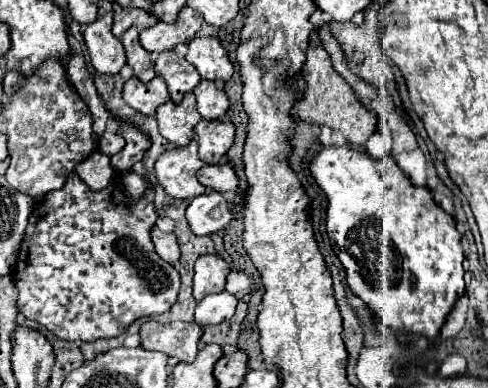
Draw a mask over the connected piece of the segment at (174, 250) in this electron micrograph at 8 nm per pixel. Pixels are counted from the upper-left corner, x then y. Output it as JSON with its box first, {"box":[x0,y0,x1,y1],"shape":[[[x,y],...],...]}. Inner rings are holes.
{"box":[153,228,181,264],"shape":[[[153,228],[153,244],[165,262],[169,262],[169,264],[179,262],[181,252],[179,252],[179,244],[177,244],[175,234],[165,234],[159,228]]]}

